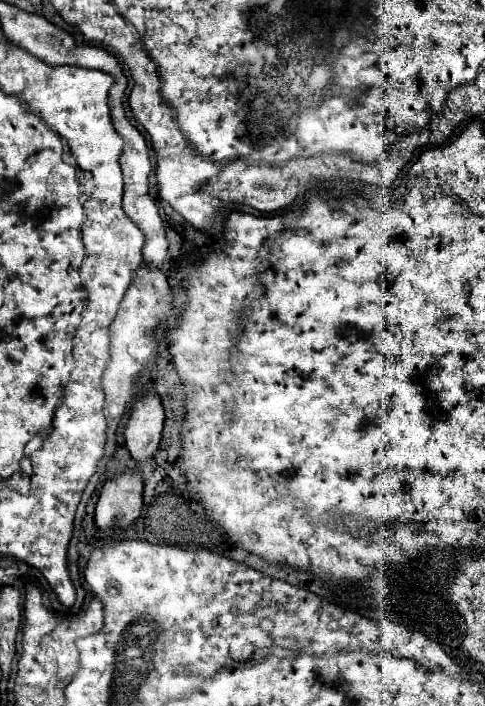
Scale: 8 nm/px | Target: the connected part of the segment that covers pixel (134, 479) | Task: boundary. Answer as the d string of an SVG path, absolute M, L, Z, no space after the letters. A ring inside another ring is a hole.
M122 472L108 480L100 492L96 506L96 524L100 528L126 528L138 516L142 508L144 480L136 472Z

